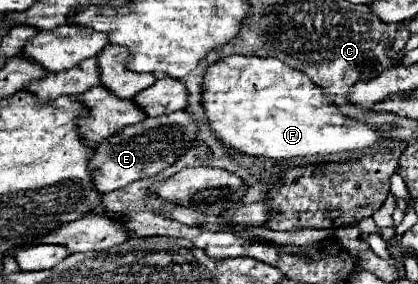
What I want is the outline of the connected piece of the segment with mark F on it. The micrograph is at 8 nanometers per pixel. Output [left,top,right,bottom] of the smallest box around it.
[201,56,387,160]

